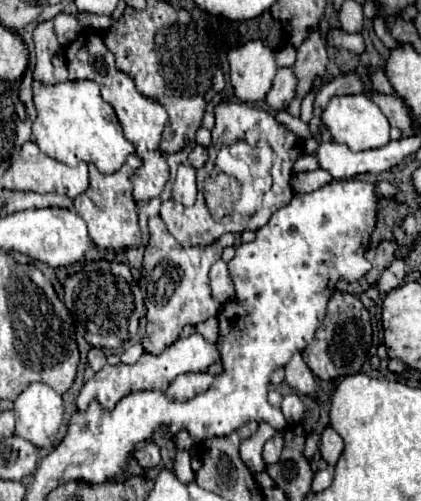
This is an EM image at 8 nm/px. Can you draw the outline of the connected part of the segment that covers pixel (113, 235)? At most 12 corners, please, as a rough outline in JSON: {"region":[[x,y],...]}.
{"region":[[130,154],[110,176],[90,164],[90,186],[74,198],[98,248],[140,246]]}

